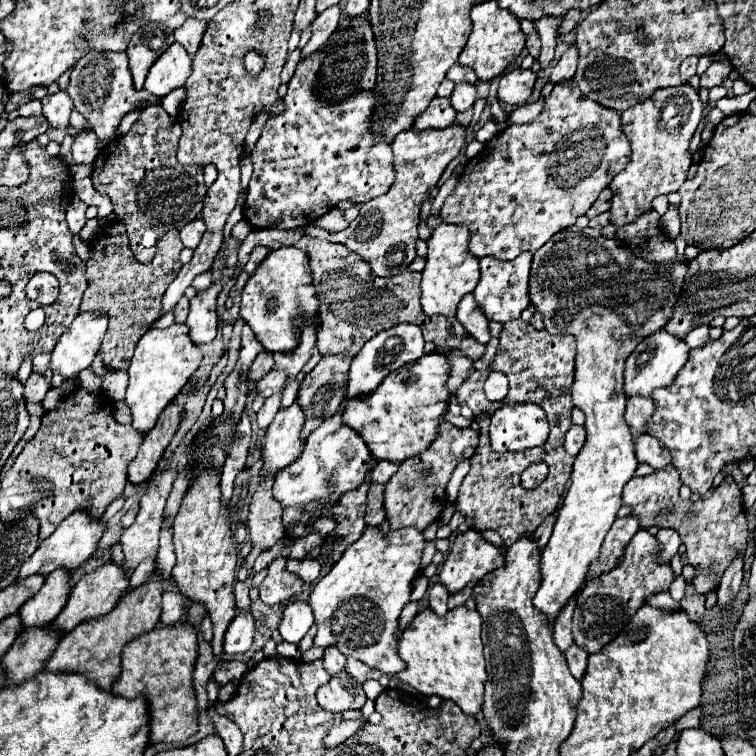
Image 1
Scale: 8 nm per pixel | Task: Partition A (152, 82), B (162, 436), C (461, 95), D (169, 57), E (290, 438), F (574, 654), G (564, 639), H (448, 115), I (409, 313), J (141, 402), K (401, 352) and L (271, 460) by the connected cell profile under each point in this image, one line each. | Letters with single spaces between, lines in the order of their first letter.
A D
B
C
E L
F
G
H
I
J
K

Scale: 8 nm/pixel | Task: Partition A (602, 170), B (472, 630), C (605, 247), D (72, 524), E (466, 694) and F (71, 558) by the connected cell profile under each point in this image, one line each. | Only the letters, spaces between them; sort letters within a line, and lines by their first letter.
A
B E
C
D F

